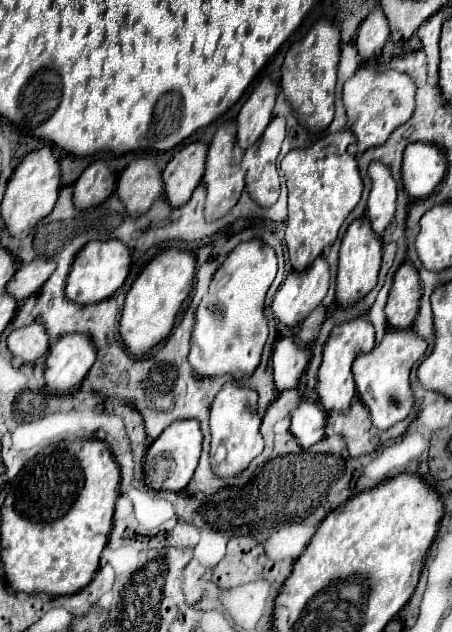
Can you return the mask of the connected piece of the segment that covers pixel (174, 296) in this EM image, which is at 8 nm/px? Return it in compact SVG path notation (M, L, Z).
M166 248L144 266L140 276L134 280L130 292L126 294L120 318L120 336L132 354L146 354L152 346L156 346L170 334L180 306L192 290L192 282L194 254L188 250Z

